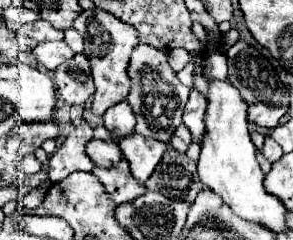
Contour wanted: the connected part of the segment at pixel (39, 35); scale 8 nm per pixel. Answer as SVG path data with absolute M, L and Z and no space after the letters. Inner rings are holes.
M37 19L35 23L29 23L29 25L23 25L17 35L23 35L23 37L29 37L29 39L35 39L35 41L61 41L63 39L63 31L59 29L53 29L47 21L43 19Z

